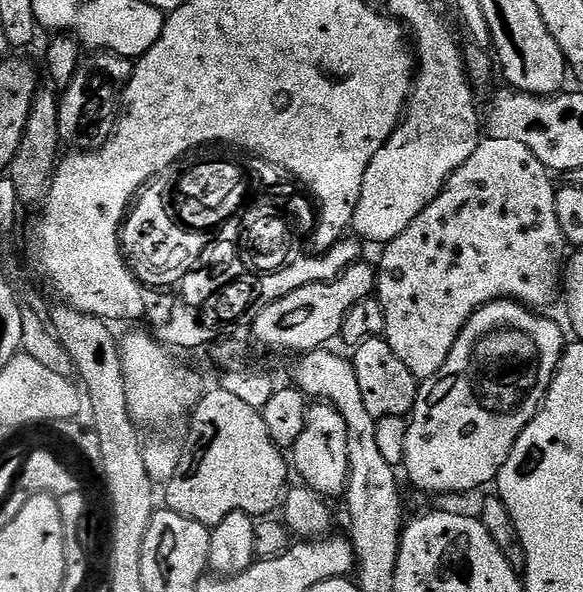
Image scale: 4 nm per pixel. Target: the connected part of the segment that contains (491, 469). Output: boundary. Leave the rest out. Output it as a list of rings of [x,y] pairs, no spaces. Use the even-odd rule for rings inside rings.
[[[502,300],[488,302],[483,308],[479,308],[469,317],[467,324],[459,332],[443,368],[438,372],[436,381],[432,383],[433,391],[429,395],[418,397],[408,419],[407,444],[405,445],[405,460],[403,470],[409,473],[409,478],[421,490],[429,494],[465,494],[468,490],[477,490],[496,479],[497,473],[503,468],[507,456],[511,456],[517,437],[523,432],[523,428],[541,411],[541,404],[545,400],[545,394],[549,385],[553,382],[553,374],[561,362],[561,356],[565,353],[567,339],[561,335],[561,330],[549,318],[540,318],[540,313],[534,312],[528,306],[522,306],[519,302]]]

